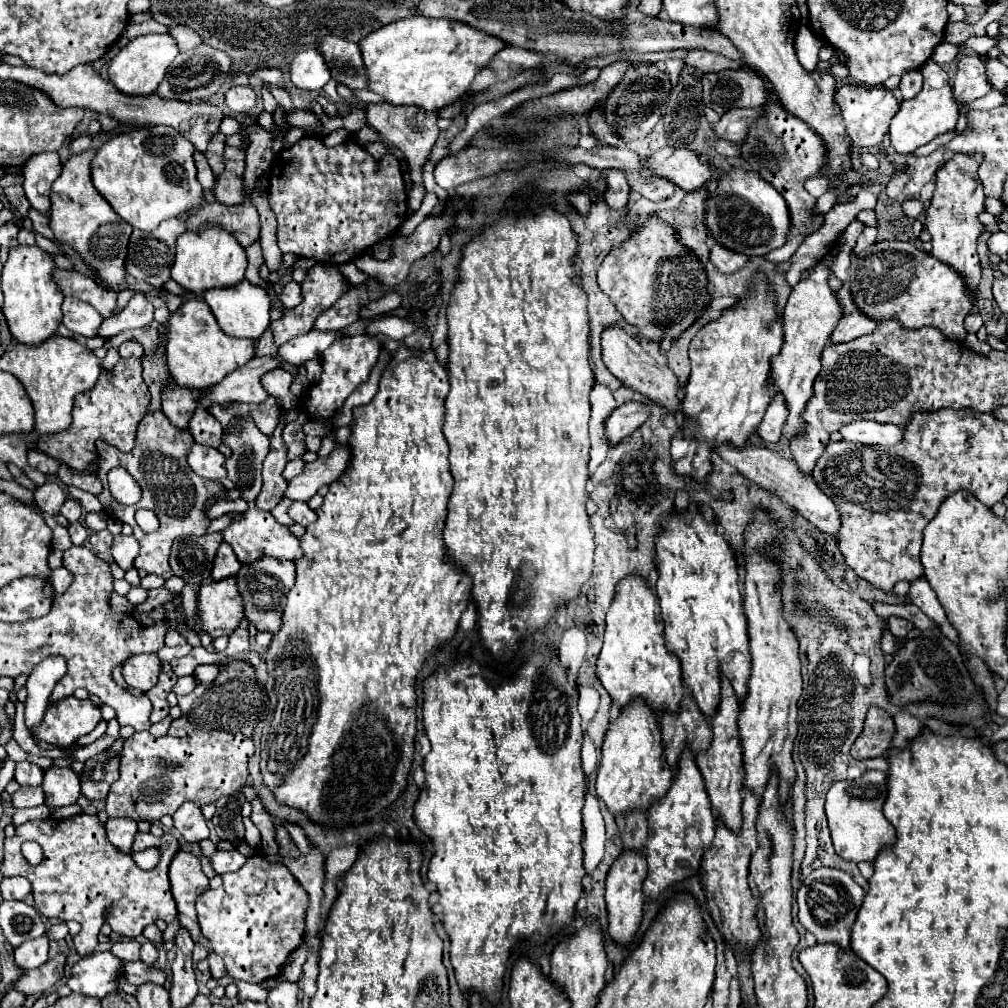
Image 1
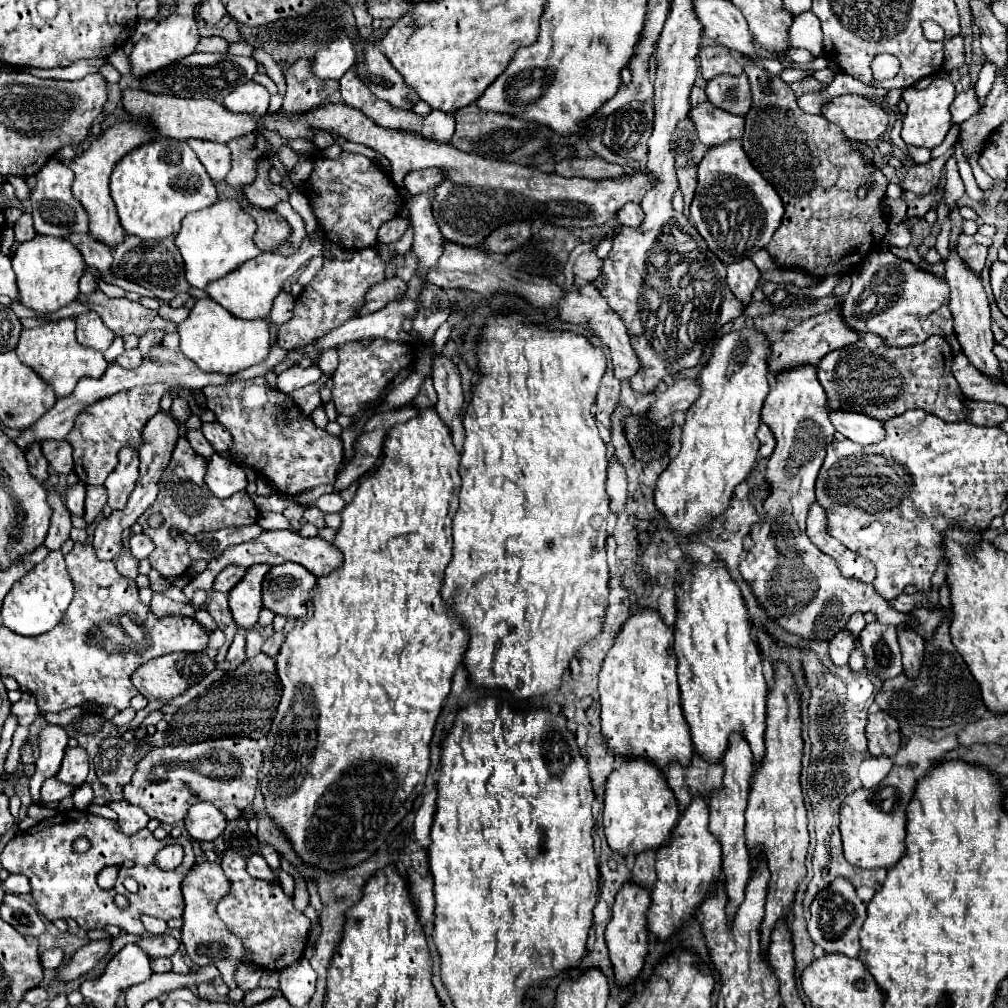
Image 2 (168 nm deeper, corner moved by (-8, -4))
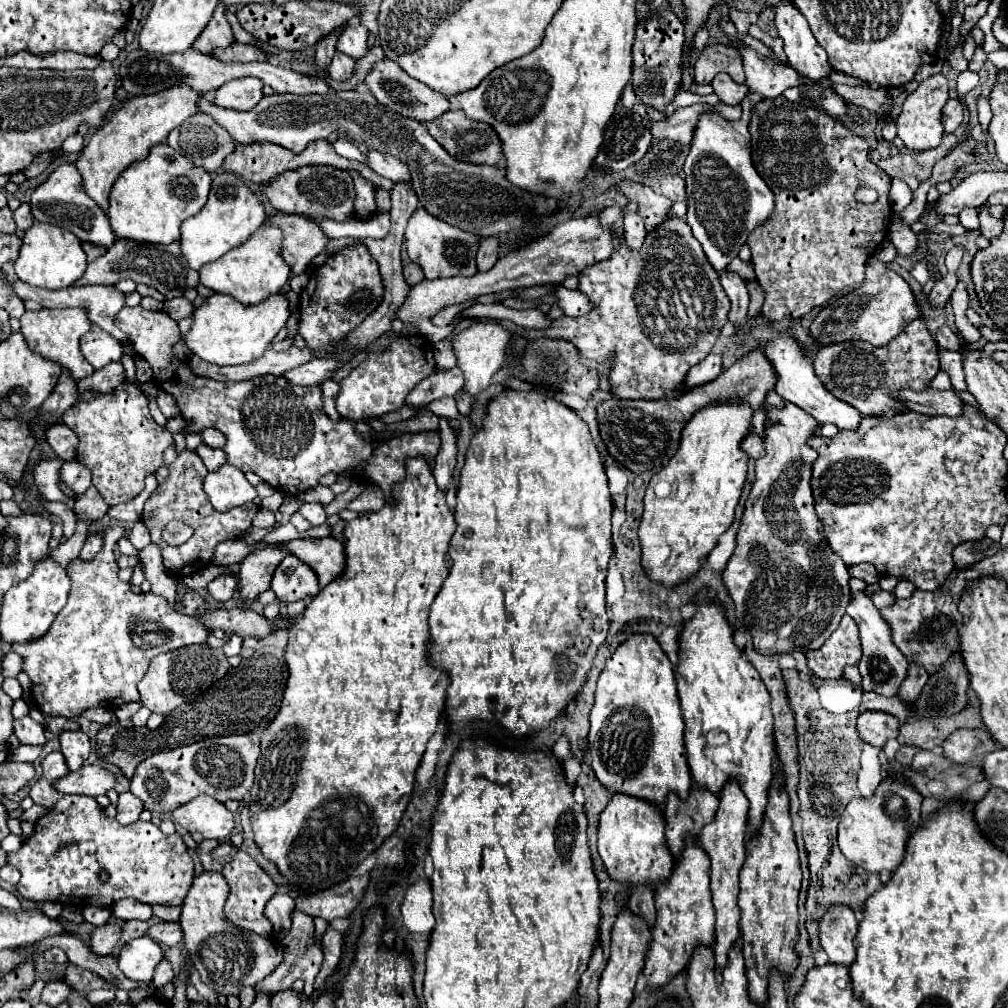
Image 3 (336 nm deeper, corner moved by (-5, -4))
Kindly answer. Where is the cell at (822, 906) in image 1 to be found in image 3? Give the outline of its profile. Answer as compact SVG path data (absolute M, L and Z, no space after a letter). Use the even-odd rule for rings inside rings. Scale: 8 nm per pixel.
M831 905L819 921L819 943L829 955L831 963L851 965L855 961L855 939L857 919L851 907Z

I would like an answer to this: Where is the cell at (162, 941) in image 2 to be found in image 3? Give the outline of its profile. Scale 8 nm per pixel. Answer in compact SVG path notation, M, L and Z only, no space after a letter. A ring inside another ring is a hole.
M157 923L157 925L151 925L145 935L155 939L163 947L175 947L183 939L179 923Z

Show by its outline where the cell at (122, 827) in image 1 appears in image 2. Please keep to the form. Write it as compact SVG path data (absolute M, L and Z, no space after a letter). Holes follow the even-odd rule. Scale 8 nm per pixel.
M114 801L107 804L110 809L114 809L118 813L118 823L120 823L120 829L126 833L126 835L132 835L140 829L144 829L148 825L148 815L144 813L142 807L136 807L136 805L130 805L128 801Z

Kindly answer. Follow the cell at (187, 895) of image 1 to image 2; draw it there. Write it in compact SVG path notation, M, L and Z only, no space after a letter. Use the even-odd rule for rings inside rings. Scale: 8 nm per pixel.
M204 861L200 865L194 865L192 871L184 879L184 925L182 925L182 943L186 947L186 953L196 965L214 965L218 967L224 983L234 989L234 971L244 961L244 945L238 935L230 933L216 915L216 905L220 899L224 899L230 893L230 881L226 879L220 863Z

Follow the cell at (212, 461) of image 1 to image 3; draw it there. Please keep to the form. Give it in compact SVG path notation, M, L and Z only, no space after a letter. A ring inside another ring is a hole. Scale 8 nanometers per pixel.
M223 465L223 469L209 473L205 477L203 489L217 511L229 511L231 507L249 503L257 497L255 487L233 465Z

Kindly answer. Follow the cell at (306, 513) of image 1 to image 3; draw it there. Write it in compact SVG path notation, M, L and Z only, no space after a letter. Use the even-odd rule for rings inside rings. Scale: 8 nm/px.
M303 503L299 507L299 513L313 525L313 527L319 527L319 525L325 525L325 509L321 503Z

